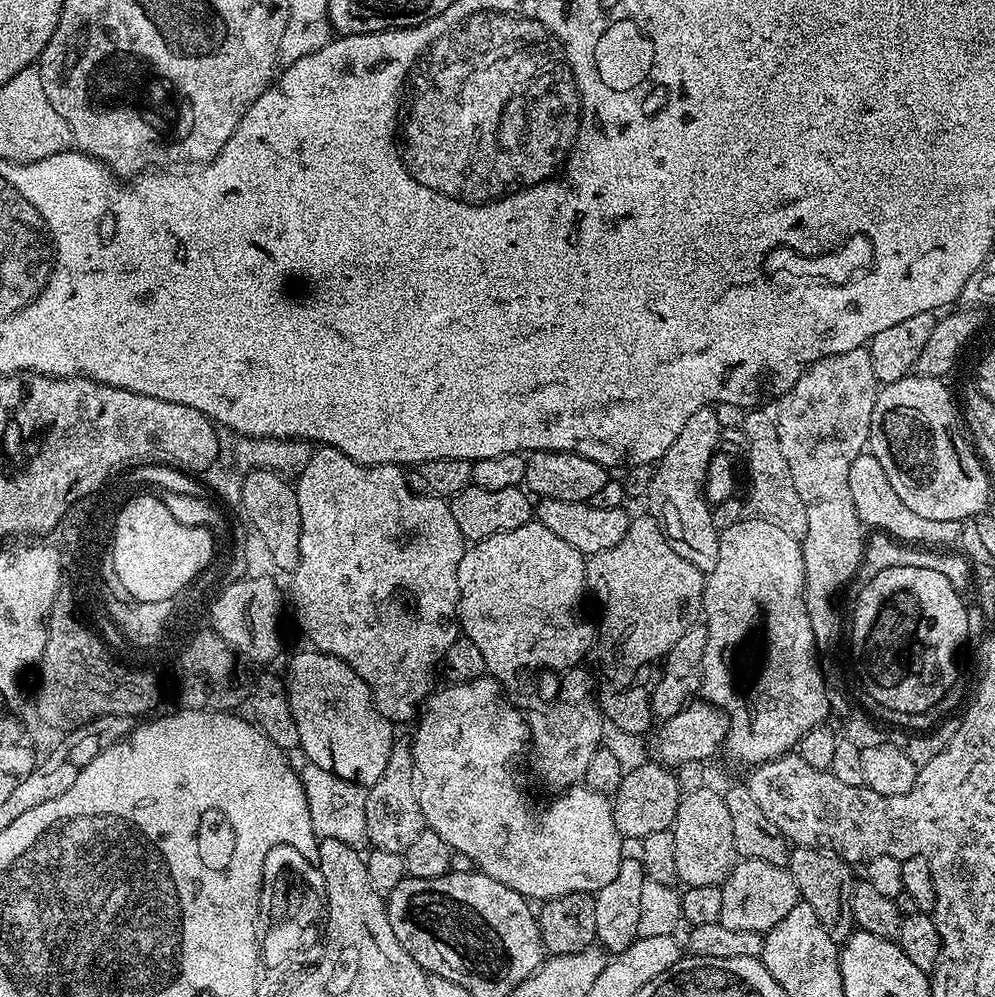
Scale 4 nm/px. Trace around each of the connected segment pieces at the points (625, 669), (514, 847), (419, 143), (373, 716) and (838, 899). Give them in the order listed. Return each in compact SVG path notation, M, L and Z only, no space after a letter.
M650 514L644 516L633 515L628 521L628 529L626 530L626 538L622 538L622 542L618 542L618 546L610 546L610 550L602 550L598 554L587 557L584 566L584 583L587 591L594 599L600 603L600 624L598 620L598 631L594 636L594 657L596 656L596 666L594 665L594 675L596 680L595 696L600 703L600 709L604 714L604 719L609 725L612 724L616 728L621 728L624 732L636 736L639 732L647 730L651 724L654 724L652 714L652 691L656 685L656 681L662 671L662 661L668 655L669 650L674 646L674 642L678 642L678 638L682 638L682 634L686 634L686 630L697 627L698 621L702 616L704 607L704 581L705 573L699 572L697 568L690 562L686 562L686 558L682 558L682 554L678 554L672 549L672 542L664 534L655 518Z
M485 674L479 676L477 680L471 680L465 684L455 682L447 685L449 688L444 688L433 691L429 695L426 703L423 705L422 711L419 713L418 719L415 721L416 733L410 736L410 747L412 749L412 766L414 769L415 779L418 781L418 795L420 797L420 809L424 815L425 825L434 834L438 834L438 838L442 838L448 843L448 847L453 852L461 852L470 858L475 867L479 871L484 872L495 881L502 882L504 886L508 886L520 896L527 898L532 902L543 902L553 900L559 896L566 894L578 894L579 892L587 892L594 894L598 890L602 890L602 886L606 886L606 882L614 880L614 874L618 872L620 861L625 859L626 852L620 843L622 837L615 828L615 818L612 813L612 800L607 796L603 796L600 792L590 790L587 786L571 786L561 791L548 804L548 809L533 822L532 828L528 825L528 808L526 800L521 790L516 786L513 776L510 774L510 766L508 763L523 750L524 746L529 743L528 724L525 720L525 713L519 708L516 709L510 701L504 697L505 689L502 687L499 680Z
M476 8L476 12L468 12L468 16L460 16L460 20L452 20L440 36L432 36L432 40L408 60L408 72L404 72L400 92L396 92L392 148L396 148L396 160L400 160L404 176L408 176L416 188L424 188L424 192L432 192L432 196L440 196L440 200L452 200L452 204L460 204L460 208L492 208L492 204L504 204L504 200L524 196L524 192L532 192L532 188L560 184L560 180L568 176L568 164L572 164L576 148L580 148L580 132L584 132L584 92L580 92L580 80L576 80L576 68L572 68L572 56L568 56L568 44L560 40L560 32L548 28L548 20L528 16L524 8Z
M307 650L296 652L288 664L286 687L290 710L294 714L294 722L298 722L298 738L300 739L299 751L308 755L312 762L319 761L320 740L328 751L327 763L338 778L346 778L350 782L361 786L371 786L382 778L382 770L386 770L386 762L390 762L390 754L394 743L392 736L393 721L387 720L376 708L372 700L372 691L358 678L356 671L344 660L331 656L325 652Z
M793 847L788 854L787 870L794 878L794 886L798 886L801 901L814 906L814 914L818 914L818 922L826 926L826 934L837 942L843 942L852 935L854 925L850 910L850 894L854 883L853 865L841 856L833 856L820 848Z

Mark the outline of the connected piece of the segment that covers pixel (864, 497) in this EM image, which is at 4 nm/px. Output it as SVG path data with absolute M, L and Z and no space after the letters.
M865 450L858 454L858 458L854 458L854 462L850 465L848 481L850 495L854 498L854 510L865 529L886 532L901 542L915 542L920 546L948 546L951 545L948 544L951 540L961 539L961 521L938 522L922 518L922 514L914 514L914 510L910 510L910 506L906 506L906 502L898 498L894 486L890 486L889 480L886 479L886 470L882 470L878 458L874 458L871 452Z

